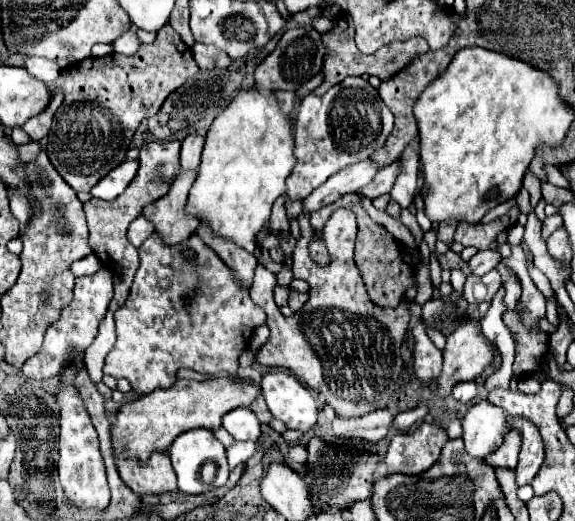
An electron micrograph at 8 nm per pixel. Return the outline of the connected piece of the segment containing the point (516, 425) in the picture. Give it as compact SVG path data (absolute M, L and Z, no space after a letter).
M515 416L507 418L507 430L521 432L521 450L519 450L519 462L515 466L515 476L517 476L515 480L519 486L525 486L535 478L535 474L545 458L541 434L531 420L515 418Z

